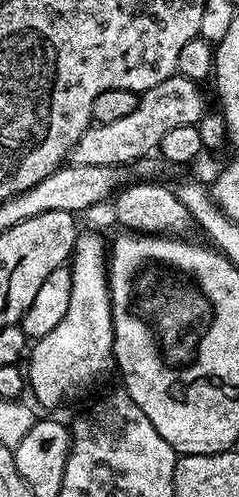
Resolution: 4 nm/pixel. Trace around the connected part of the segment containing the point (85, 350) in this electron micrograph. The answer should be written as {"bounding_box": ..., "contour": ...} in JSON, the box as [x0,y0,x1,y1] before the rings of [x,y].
{"bounding_box":[26,230,115,410],"contour":[[[94,230],[81,231],[70,257],[71,292],[69,309],[58,325],[33,343],[29,349],[26,380],[31,392],[49,410],[86,393],[110,370],[115,369],[113,354],[112,300],[109,298],[108,248]]]}

